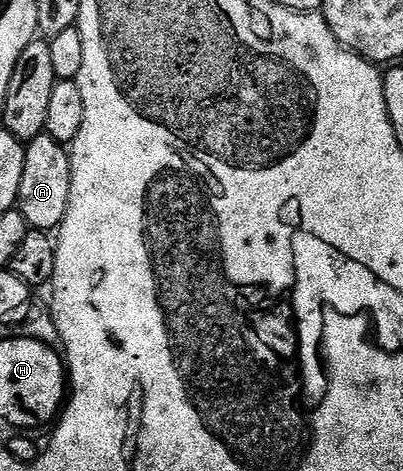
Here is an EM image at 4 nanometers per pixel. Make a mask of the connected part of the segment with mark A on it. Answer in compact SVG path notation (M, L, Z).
M46 133L26 143L24 176L20 179L20 196L16 208L24 220L28 220L31 230L57 231L68 212L71 184L70 152L63 143L52 140L52 136Z

